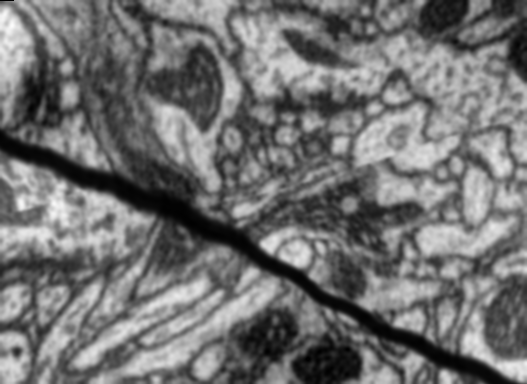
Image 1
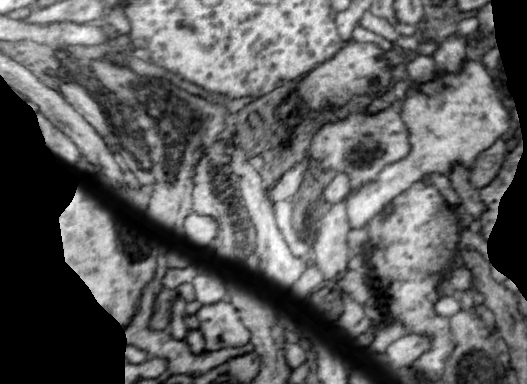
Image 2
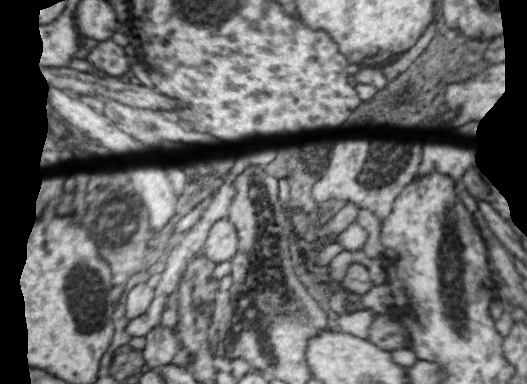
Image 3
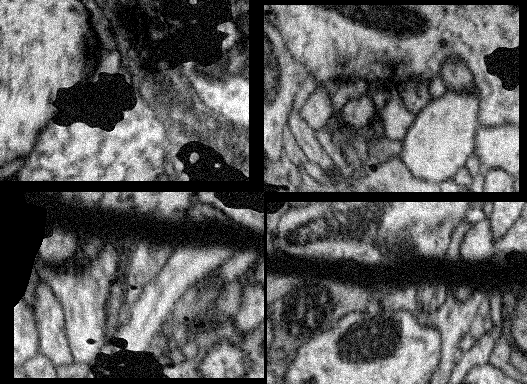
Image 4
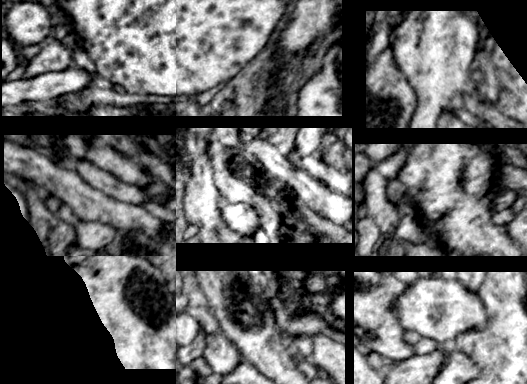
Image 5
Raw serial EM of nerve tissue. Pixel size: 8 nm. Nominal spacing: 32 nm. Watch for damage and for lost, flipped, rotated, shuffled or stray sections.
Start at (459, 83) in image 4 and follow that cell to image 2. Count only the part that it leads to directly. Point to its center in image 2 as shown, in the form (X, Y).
(402, 353)

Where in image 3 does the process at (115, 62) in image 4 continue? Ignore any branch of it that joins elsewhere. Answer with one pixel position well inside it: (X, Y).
(365, 76)

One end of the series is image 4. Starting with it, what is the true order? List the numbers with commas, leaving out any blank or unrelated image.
4, 3, 1, 5, 2

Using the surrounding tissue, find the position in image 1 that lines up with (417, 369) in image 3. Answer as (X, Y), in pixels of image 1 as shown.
(389, 102)

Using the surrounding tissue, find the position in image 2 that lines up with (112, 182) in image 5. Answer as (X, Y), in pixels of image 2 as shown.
(99, 118)

